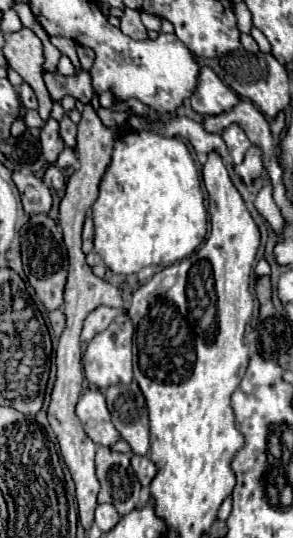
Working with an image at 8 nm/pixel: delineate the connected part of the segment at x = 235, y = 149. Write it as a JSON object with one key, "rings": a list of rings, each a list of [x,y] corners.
{"rings":[[[230,124],[222,132],[222,138],[224,138],[226,146],[228,146],[228,152],[230,152],[232,160],[234,160],[234,164],[240,164],[242,158],[244,158],[244,152],[250,148],[250,140],[244,134],[244,130],[238,124]]]}

